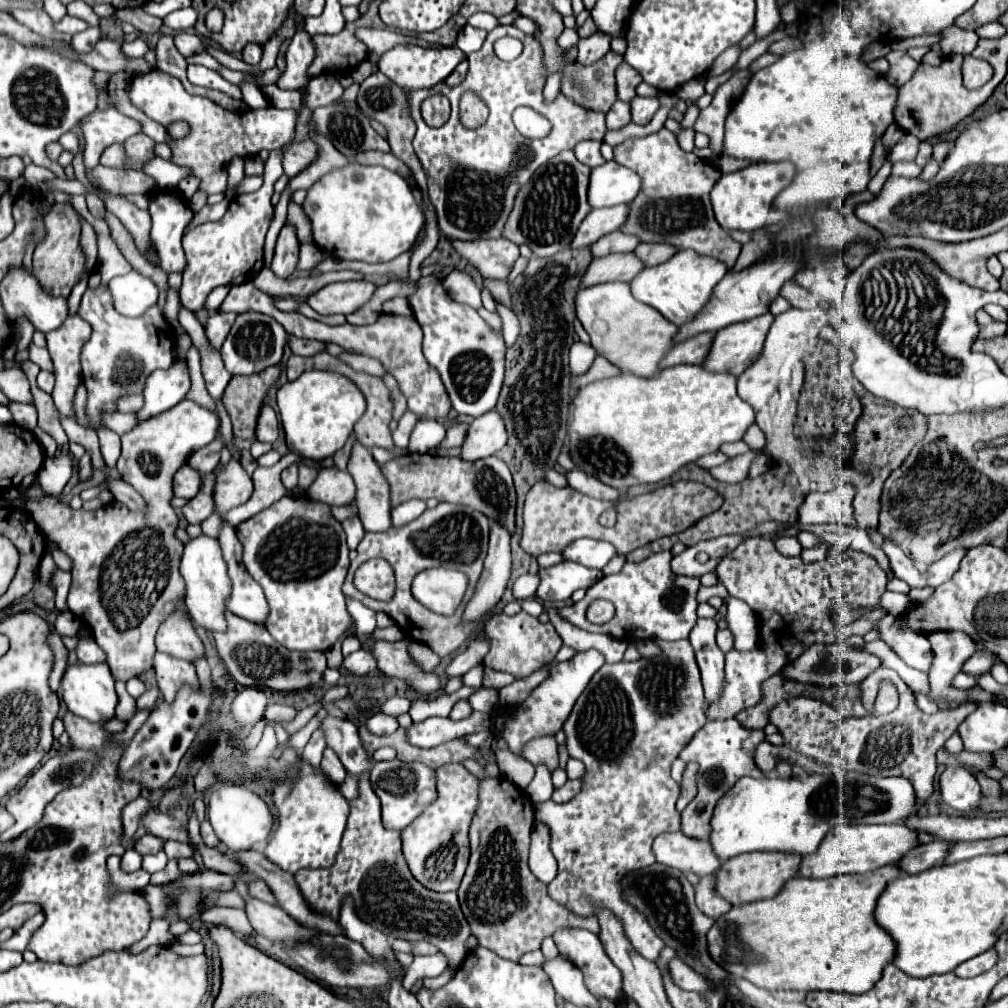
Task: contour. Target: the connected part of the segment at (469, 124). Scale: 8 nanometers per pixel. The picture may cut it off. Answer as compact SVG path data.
M465 92L461 98L461 118L463 118L461 124L465 128L477 128L485 122L485 116L487 116L487 106L481 102L481 98L475 96L473 92Z

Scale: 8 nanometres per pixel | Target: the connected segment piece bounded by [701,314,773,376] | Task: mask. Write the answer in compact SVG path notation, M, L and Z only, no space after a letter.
M763 314L715 332L713 346L709 348L709 358L705 358L701 366L713 372L739 376L761 354L771 322L773 316Z

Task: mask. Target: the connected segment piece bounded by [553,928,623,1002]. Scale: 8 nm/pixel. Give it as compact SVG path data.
M565 928L555 932L555 942L559 946L559 952L567 954L569 960L583 972L585 976L585 986L589 988L591 994L595 996L605 996L609 1000L619 1002L619 994L621 994L621 972L619 968L609 960L609 956L605 954L601 940L597 938L597 934L589 932L589 930L577 930L577 928Z

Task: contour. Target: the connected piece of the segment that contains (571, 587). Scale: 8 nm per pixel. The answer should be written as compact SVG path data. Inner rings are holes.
M559 562L549 568L539 568L537 598L543 602L563 602L579 588L593 586L603 576L601 570L585 568L577 562Z

